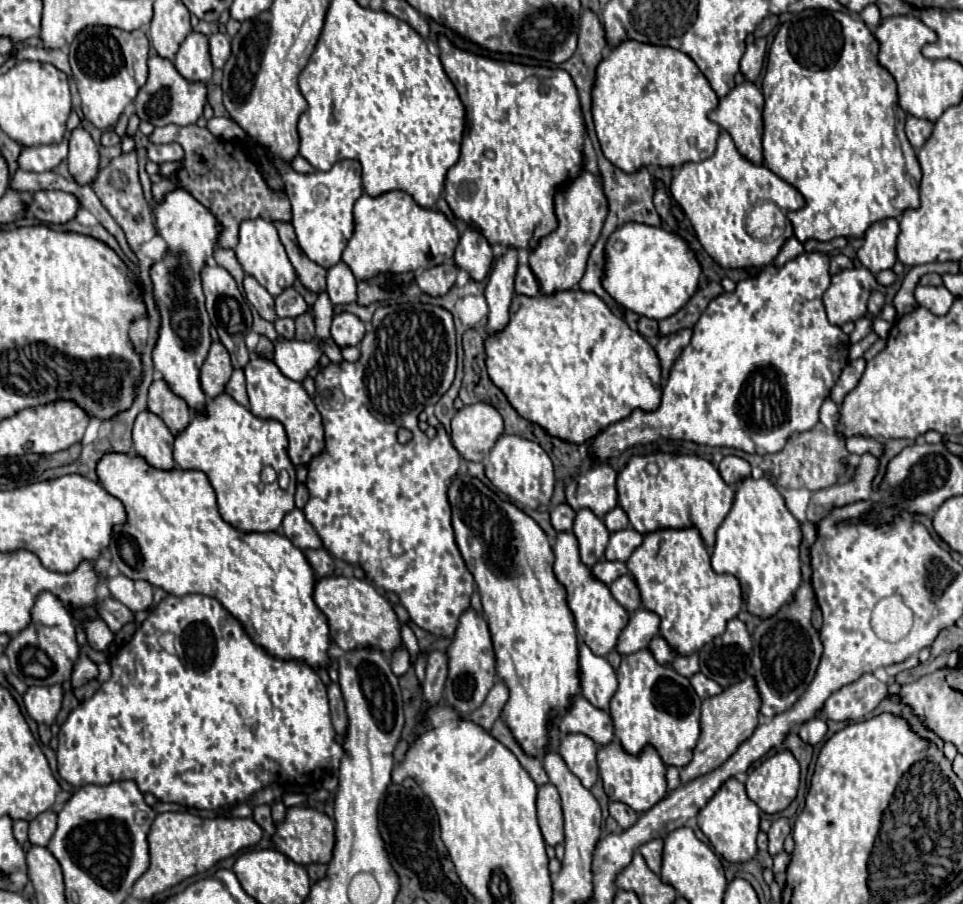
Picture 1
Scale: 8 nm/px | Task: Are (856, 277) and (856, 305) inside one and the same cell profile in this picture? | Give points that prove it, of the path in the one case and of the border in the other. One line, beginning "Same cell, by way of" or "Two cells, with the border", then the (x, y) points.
Same cell, by way of (851, 286)

